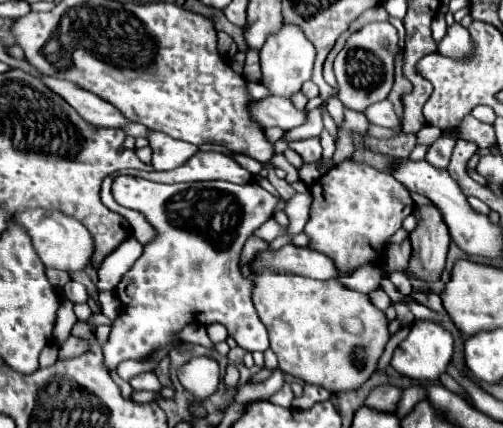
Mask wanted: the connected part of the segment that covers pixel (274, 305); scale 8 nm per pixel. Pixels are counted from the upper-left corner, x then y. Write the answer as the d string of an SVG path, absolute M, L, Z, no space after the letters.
M262 272L254 276L254 306L260 320L270 332L270 348L280 360L280 370L302 378L308 384L322 386L330 392L356 390L362 386L378 366L378 358L390 338L388 320L384 312L372 306L366 294L348 290L338 280L314 280L294 274L272 274Z

